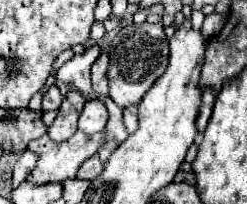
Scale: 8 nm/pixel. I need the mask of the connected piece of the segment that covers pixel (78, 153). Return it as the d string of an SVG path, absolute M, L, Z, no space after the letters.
M77 131L71 139L61 143L51 141L47 135L31 141L27 149L37 155L37 165L25 181L31 185L43 185L75 179L79 165L85 159L93 157L103 141L105 133L85 135L83 131Z

